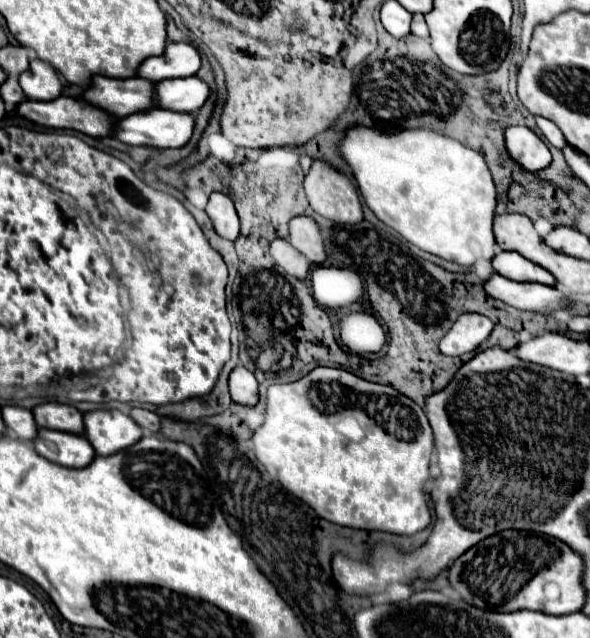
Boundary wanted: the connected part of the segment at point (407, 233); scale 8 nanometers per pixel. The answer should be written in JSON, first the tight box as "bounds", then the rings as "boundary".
{"bounds":[340,127,500,267],"boundary":[[[356,127],[346,133],[344,141],[340,143],[340,153],[352,167],[358,189],[374,215],[418,249],[466,267],[474,265],[478,257],[492,259],[500,251],[492,231],[498,207],[498,191],[486,159],[478,151],[428,129],[380,133],[368,127]]]}

